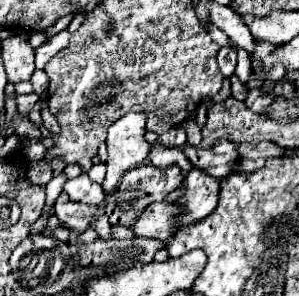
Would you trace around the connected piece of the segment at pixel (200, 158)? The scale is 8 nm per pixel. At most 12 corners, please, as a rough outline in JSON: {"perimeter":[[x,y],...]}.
{"perimeter":[[232,141],[216,149],[182,145],[194,167],[216,179],[236,171],[238,149]]}

